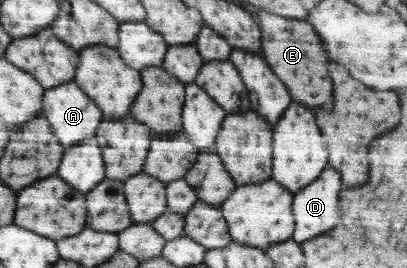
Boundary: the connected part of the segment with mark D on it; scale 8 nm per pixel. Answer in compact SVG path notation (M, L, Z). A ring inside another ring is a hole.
M325 168L321 177L304 187L298 194L293 194L293 213L296 229L293 239L296 243L308 241L320 233L330 231L340 223L338 213L338 193L342 191L340 173L335 169Z

